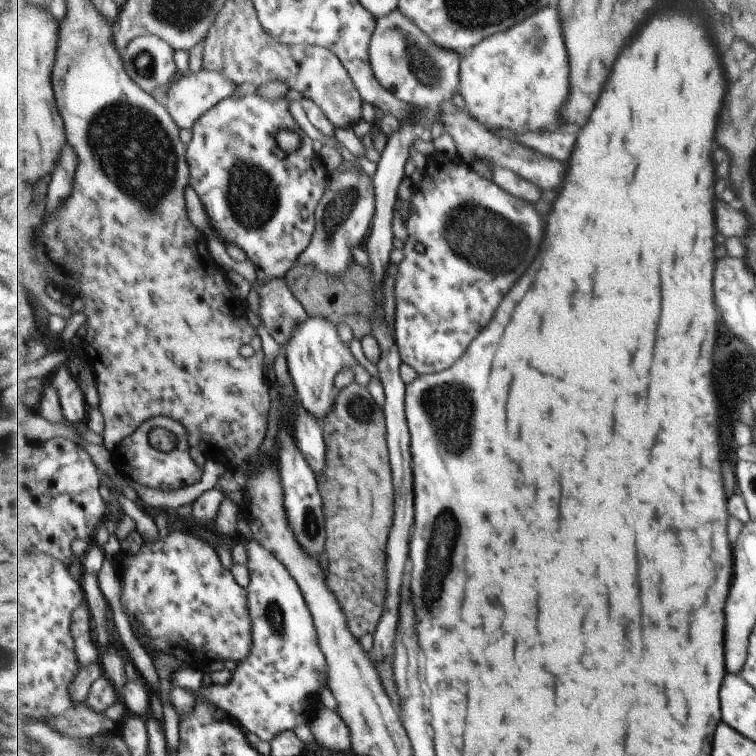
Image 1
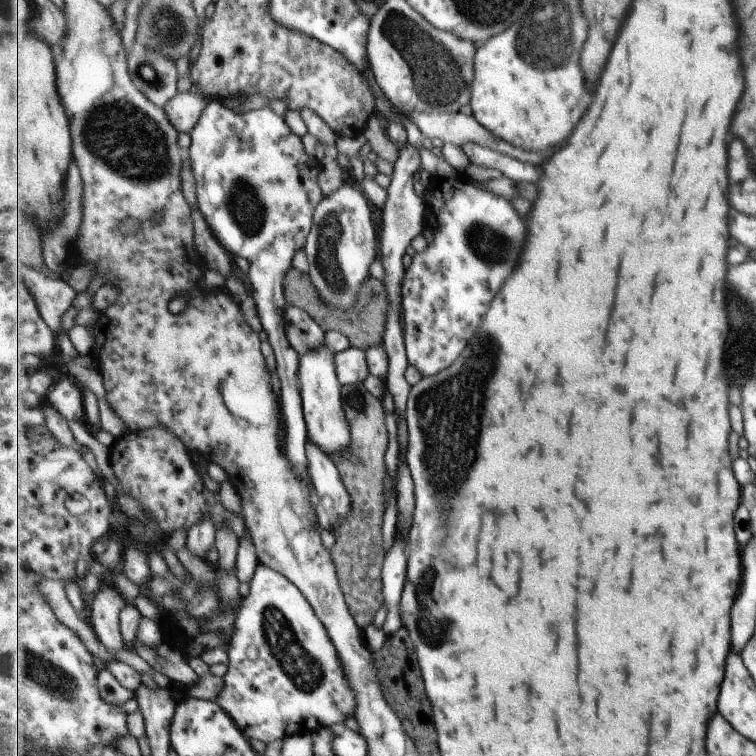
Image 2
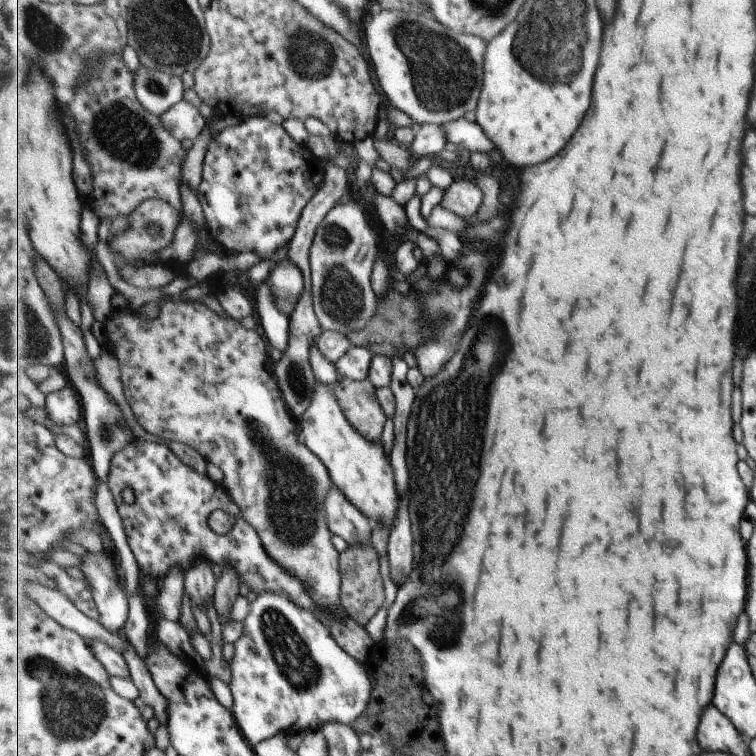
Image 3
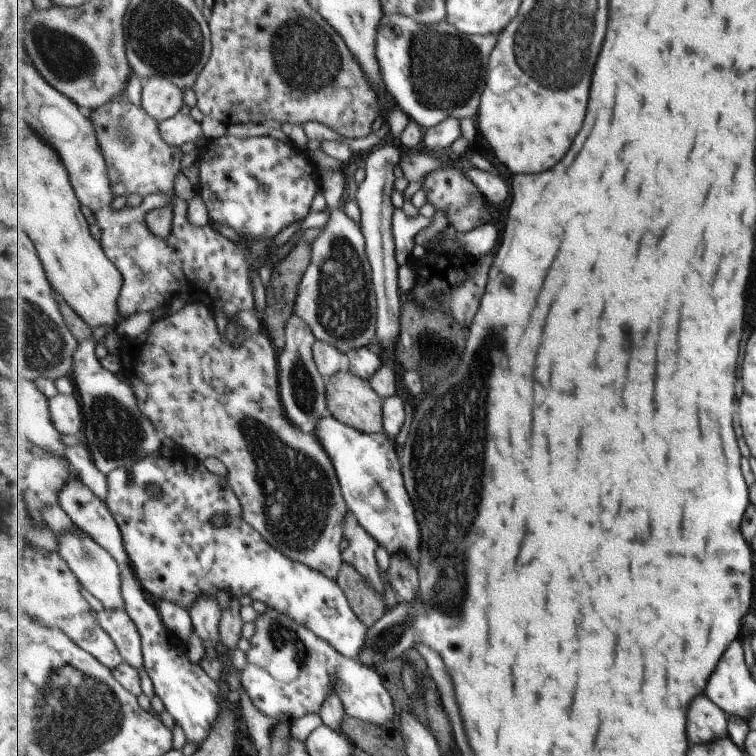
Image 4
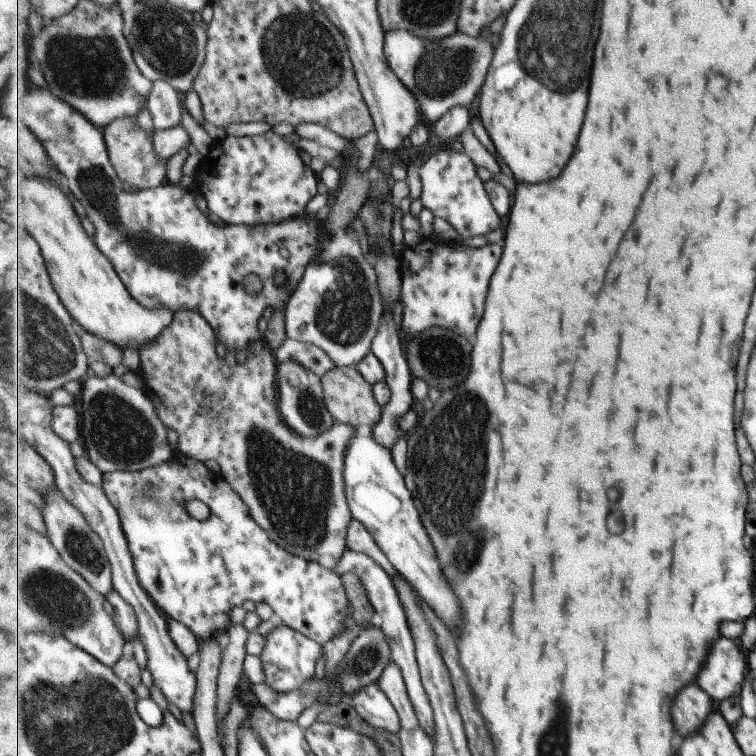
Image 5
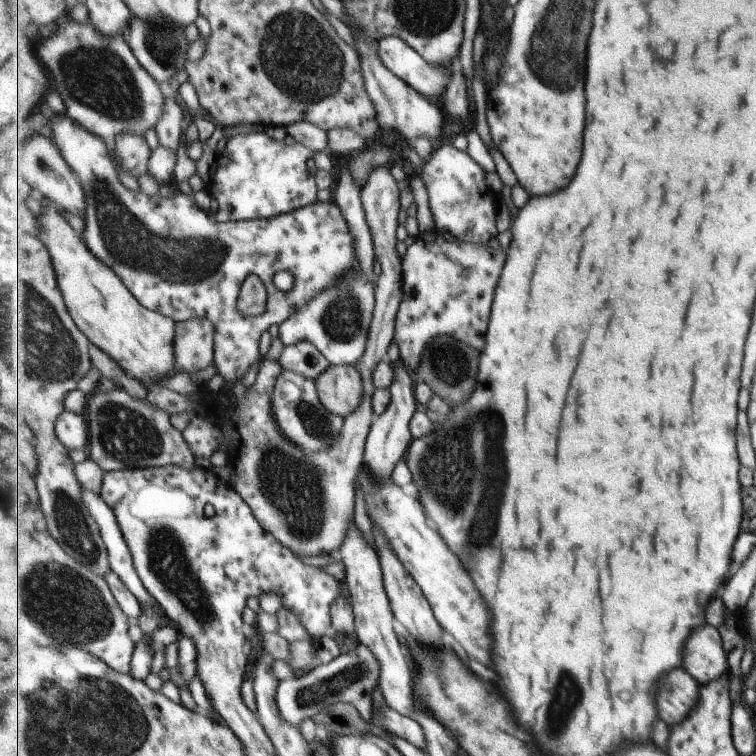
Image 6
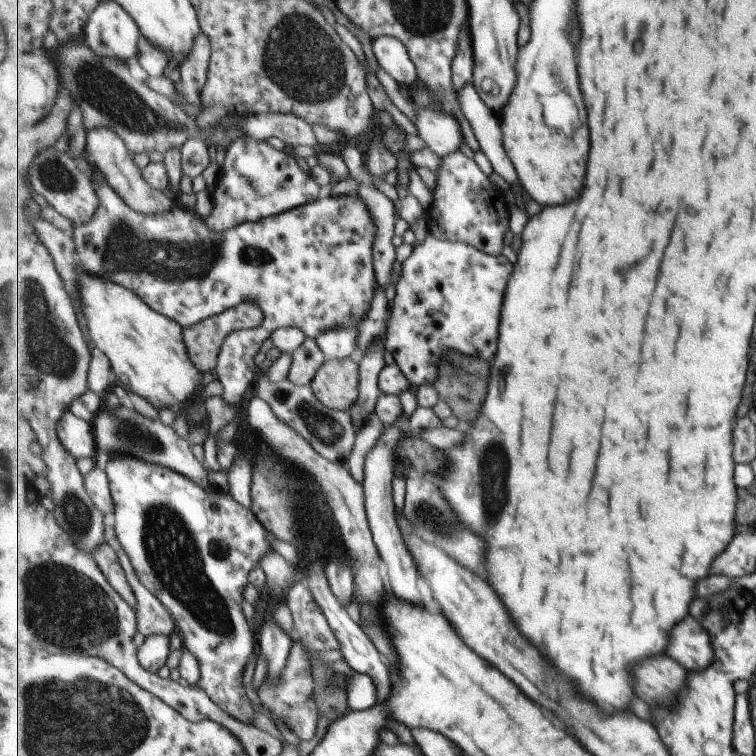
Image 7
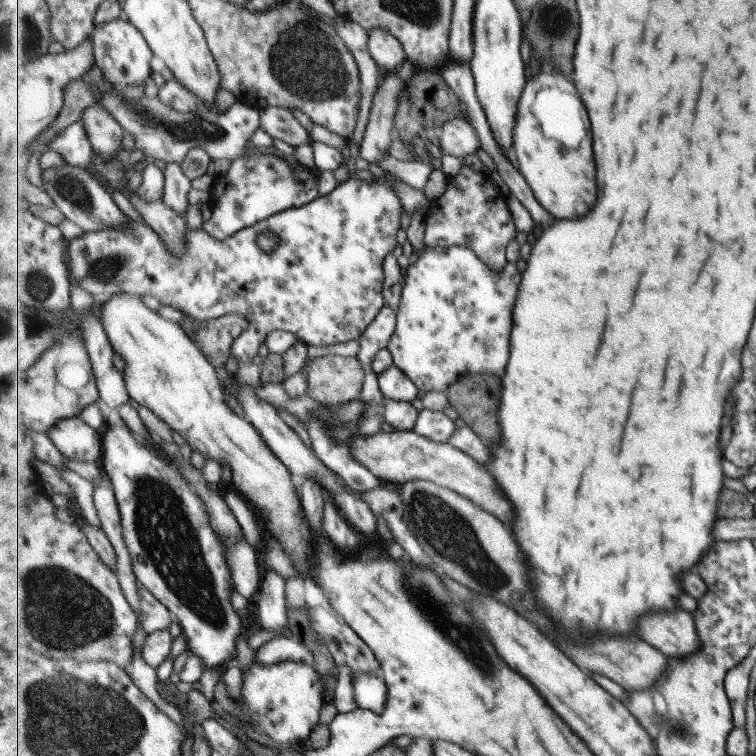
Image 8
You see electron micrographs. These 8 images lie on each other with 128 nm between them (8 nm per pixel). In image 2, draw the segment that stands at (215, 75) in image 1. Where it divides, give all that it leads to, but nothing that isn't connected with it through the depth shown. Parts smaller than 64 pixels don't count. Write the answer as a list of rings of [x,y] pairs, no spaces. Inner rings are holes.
[[[201,90],[200,92],[179,92],[167,102],[164,109],[170,117],[171,124],[179,132],[190,135],[202,120],[203,111],[210,101],[208,96],[205,96],[205,92]]]

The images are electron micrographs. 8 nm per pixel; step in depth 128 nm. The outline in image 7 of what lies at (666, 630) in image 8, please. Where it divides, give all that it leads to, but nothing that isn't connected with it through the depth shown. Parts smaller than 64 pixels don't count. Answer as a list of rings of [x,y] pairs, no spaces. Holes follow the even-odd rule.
[[[687,616],[681,626],[675,626],[673,630],[669,656],[673,656],[681,666],[687,666],[687,670],[699,672],[715,662],[715,648],[701,622]]]

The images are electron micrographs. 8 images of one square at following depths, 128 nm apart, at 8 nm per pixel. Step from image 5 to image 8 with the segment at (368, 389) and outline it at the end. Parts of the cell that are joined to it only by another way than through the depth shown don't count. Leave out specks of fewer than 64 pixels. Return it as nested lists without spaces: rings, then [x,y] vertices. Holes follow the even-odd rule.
[[[317,356],[304,367],[309,382],[308,395],[328,407],[346,405],[360,398],[366,371],[358,357]]]

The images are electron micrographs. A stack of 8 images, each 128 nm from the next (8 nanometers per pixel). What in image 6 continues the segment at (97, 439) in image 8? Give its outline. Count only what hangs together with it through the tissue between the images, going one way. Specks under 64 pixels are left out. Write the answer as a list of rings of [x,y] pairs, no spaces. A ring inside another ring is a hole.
[[[65,409],[57,419],[56,432],[69,451],[89,447],[88,422],[84,415]]]

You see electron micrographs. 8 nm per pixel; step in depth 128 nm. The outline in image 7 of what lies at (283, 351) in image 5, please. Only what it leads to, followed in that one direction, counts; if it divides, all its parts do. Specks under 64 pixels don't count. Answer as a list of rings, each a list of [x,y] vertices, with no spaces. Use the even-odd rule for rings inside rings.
[[[306,338],[303,346],[292,352],[293,364],[289,373],[289,380],[299,386],[309,386],[319,372],[319,368],[326,361],[325,352],[319,348],[316,340]]]

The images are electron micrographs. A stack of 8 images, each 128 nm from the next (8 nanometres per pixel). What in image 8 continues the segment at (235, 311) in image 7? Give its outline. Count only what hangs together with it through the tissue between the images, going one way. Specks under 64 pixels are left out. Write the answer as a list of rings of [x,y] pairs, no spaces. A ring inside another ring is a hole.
[[[228,314],[203,321],[195,332],[196,344],[219,371],[229,360],[235,340],[249,328],[249,320],[239,314]]]

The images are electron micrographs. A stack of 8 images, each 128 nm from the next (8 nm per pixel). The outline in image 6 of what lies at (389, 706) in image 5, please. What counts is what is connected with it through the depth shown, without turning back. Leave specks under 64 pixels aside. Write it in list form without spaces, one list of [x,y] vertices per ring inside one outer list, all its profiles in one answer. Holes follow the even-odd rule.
[[[391,707],[374,708],[373,724],[383,727],[393,736],[401,736],[427,753],[427,732],[413,716],[401,714]]]

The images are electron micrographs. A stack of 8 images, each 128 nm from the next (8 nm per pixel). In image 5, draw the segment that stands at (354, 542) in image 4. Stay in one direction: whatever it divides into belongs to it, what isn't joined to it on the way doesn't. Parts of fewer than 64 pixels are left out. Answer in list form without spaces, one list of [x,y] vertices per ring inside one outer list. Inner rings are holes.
[[[349,548],[345,551],[345,554],[341,556],[339,566],[337,566],[337,572],[341,576],[349,573],[357,574],[359,578],[362,579],[362,583],[366,586],[367,594],[369,594],[368,597],[376,610],[377,625],[383,629],[385,638],[387,638],[387,642],[389,642],[389,646],[391,646],[392,660],[399,664],[399,668],[401,668],[403,672],[409,698],[411,698],[411,702],[413,702],[417,720],[419,720],[419,724],[423,726],[425,734],[429,734],[431,740],[433,740],[433,744],[435,744],[435,738],[437,738],[437,734],[435,734],[435,730],[433,730],[433,728],[435,728],[435,712],[433,706],[431,706],[431,700],[429,696],[427,696],[427,690],[425,690],[425,686],[422,682],[420,666],[416,655],[415,639],[413,638],[413,634],[411,634],[409,622],[407,622],[407,612],[405,612],[405,608],[403,608],[403,604],[401,604],[401,600],[399,600],[399,596],[397,596],[397,590],[395,590],[391,576],[389,576],[371,556],[363,554],[363,552],[353,551]]]

